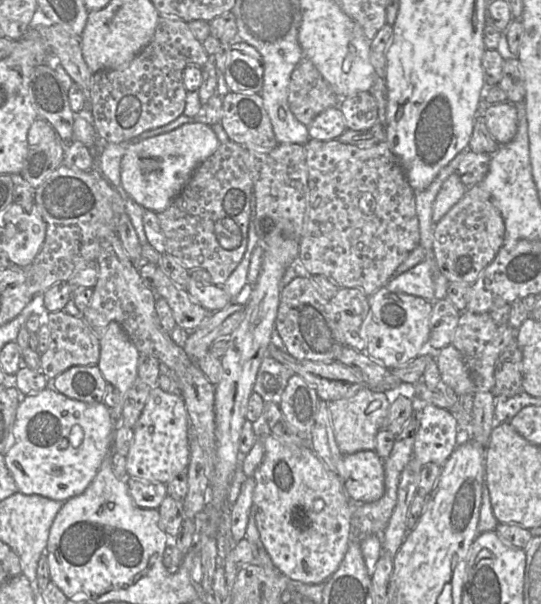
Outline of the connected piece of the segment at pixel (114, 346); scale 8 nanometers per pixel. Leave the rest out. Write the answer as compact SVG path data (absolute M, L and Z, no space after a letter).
M116 322L107 325L99 344L100 357L97 366L106 382L119 392L118 404L109 408L115 432L115 423L122 419L125 393L138 378L137 364L140 353Z

